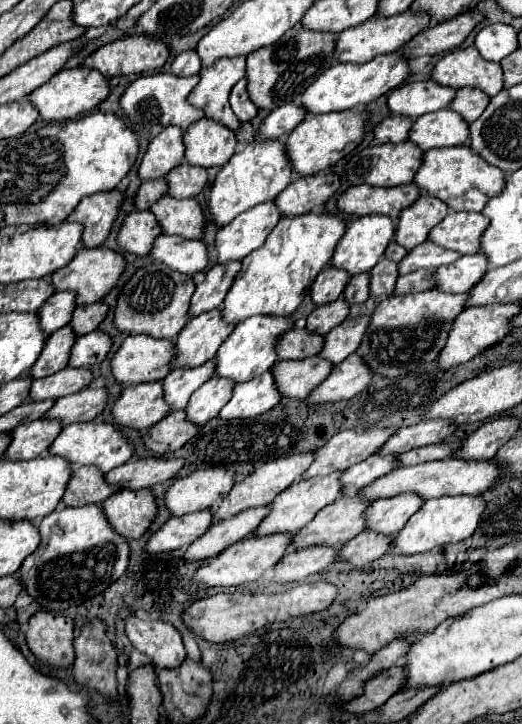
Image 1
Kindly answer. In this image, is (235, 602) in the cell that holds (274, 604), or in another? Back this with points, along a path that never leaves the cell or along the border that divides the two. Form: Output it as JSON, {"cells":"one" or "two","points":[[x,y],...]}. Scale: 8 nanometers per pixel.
{"cells":"one","points":[[254,608]]}

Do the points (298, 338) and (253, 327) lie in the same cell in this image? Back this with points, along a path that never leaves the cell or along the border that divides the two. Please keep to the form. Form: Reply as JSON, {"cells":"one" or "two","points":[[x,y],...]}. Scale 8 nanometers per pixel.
{"cells":"two","points":[[278,360],[276,346],[279,342],[279,339],[283,335],[285,335],[285,333],[288,333],[289,331],[292,331],[294,329]]}

